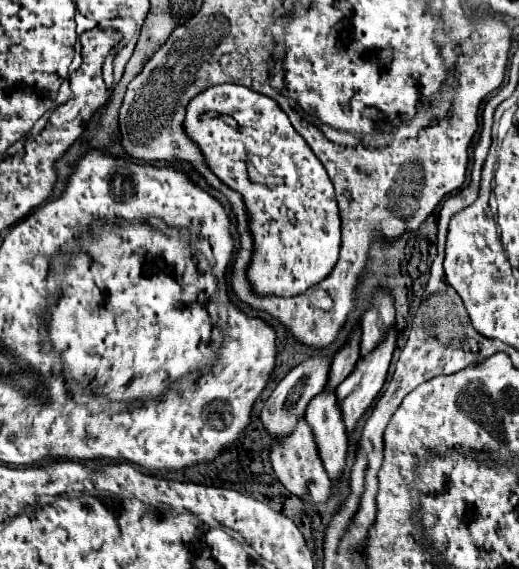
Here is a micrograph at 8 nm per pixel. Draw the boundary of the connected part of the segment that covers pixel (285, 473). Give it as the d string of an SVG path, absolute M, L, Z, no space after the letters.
M300 416L300 420L296 422L296 428L290 434L278 436L272 442L270 460L272 460L272 468L274 468L276 476L278 476L278 480L292 494L296 494L300 498L306 498L306 500L314 500L314 502L326 502L328 500L330 478L328 478L326 470L324 470L314 432L312 432L312 428L310 428L310 424L306 422L304 416Z

